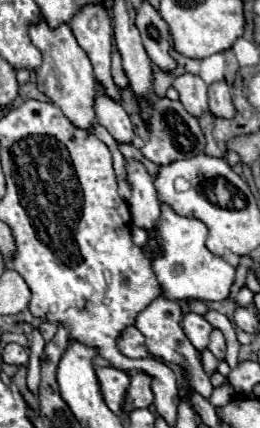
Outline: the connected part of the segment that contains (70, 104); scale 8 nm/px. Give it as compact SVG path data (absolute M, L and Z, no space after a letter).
M45 22L31 26L29 30L31 42L41 50L43 64L35 70L37 74L37 88L55 104L61 108L61 112L75 124L75 128L91 130L91 126L97 124L95 120L95 74L91 68L91 62L85 54L85 50L77 44L71 28L67 24L59 26L57 30L51 30Z

